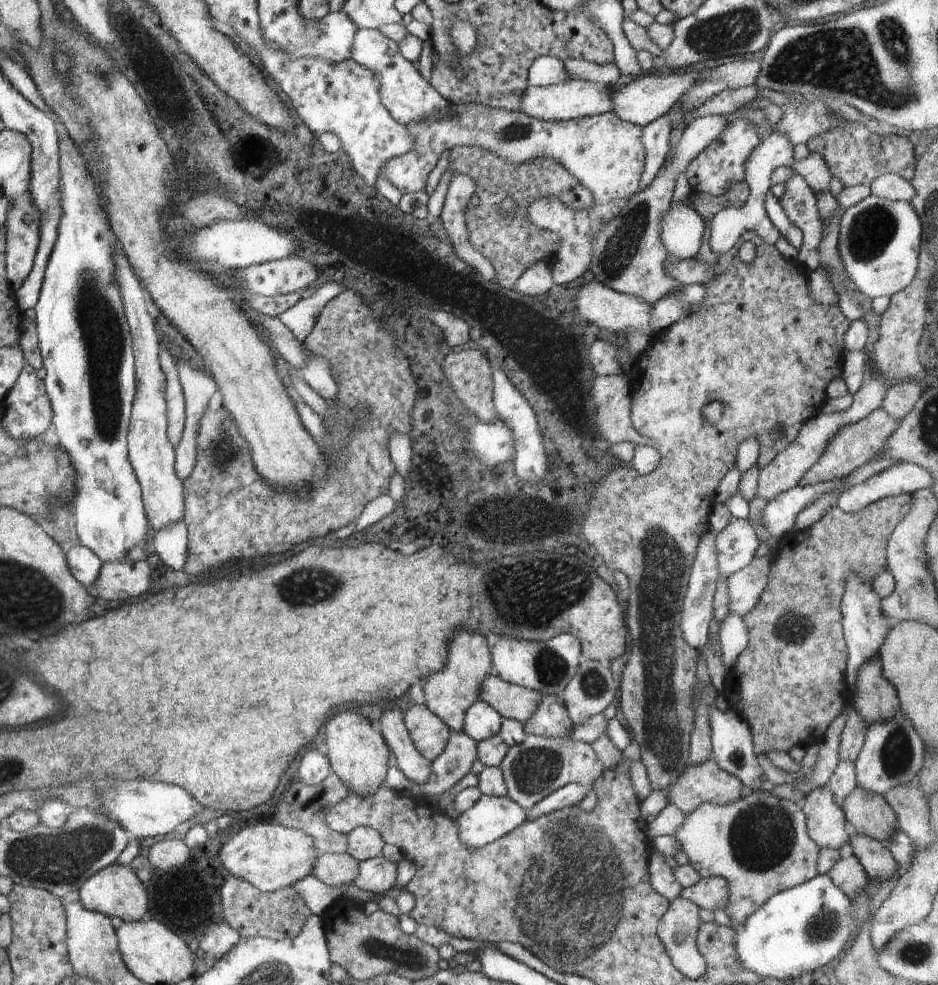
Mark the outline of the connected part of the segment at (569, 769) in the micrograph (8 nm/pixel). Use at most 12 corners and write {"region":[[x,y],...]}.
{"region":[[527,735],[497,767],[524,810],[568,783],[589,791],[606,769],[591,744]]}

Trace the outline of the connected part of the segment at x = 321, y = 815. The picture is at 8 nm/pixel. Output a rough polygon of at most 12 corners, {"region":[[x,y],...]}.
{"region":[[334,772],[318,786],[296,777],[269,817],[311,836],[318,852],[343,855],[347,835],[326,815],[344,800]]}

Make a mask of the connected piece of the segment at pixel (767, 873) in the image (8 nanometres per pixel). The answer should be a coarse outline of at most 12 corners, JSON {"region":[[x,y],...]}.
{"region":[[701,804],[674,835],[729,919],[819,874],[801,806]]}

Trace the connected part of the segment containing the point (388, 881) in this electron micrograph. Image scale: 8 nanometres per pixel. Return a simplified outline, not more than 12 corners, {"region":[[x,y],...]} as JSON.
{"region":[[359,862],[353,884],[378,895],[394,888],[397,863]]}

